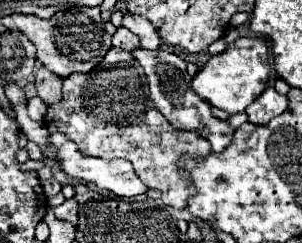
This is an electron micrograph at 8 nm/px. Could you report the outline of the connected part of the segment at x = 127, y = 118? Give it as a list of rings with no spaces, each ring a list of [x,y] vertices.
[[[112,47],[106,53],[104,61],[96,67],[96,71],[86,73],[86,75],[74,73],[70,77],[66,77],[62,91],[64,91],[62,101],[54,107],[50,105],[48,113],[44,117],[44,123],[50,133],[64,133],[86,155],[100,157],[100,159],[122,157],[122,159],[130,161],[136,169],[136,175],[142,179],[144,185],[148,185],[150,189],[162,191],[162,201],[166,205],[170,205],[174,209],[188,207],[188,199],[192,197],[192,181],[188,179],[188,175],[180,175],[180,171],[176,171],[176,159],[180,159],[180,155],[192,155],[194,159],[204,159],[204,155],[210,153],[210,143],[196,133],[186,133],[186,131],[174,129],[164,119],[164,115],[160,115],[160,111],[154,107],[154,103],[150,99],[148,79],[144,75],[144,69],[140,67],[140,63],[136,63],[136,59],[130,51]]]

